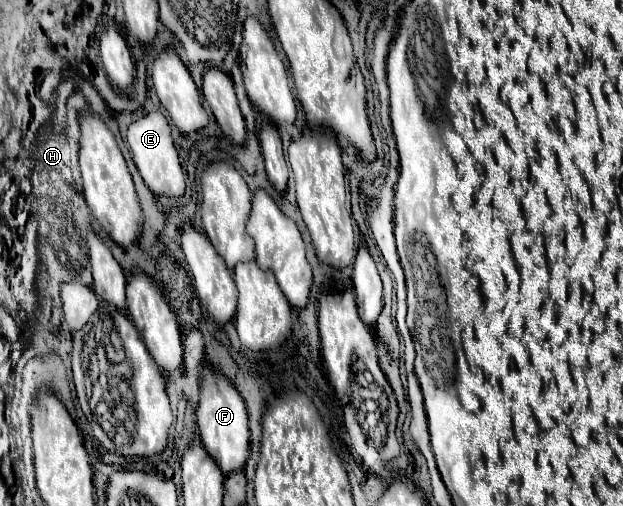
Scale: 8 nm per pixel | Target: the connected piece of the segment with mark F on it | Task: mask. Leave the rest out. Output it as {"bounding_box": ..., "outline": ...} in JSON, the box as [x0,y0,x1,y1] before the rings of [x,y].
{"bounding_box":[197,368,249,474],"outline":[[[211,368],[203,370],[201,400],[197,408],[197,426],[199,426],[203,448],[207,450],[207,454],[211,454],[211,458],[215,458],[217,466],[225,474],[245,466],[249,458],[249,422],[247,422],[245,402],[235,390],[235,386],[225,376],[213,372]]]}

